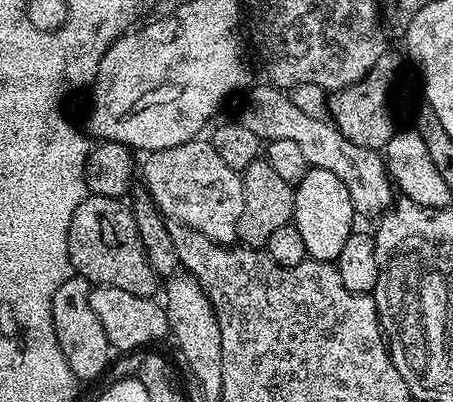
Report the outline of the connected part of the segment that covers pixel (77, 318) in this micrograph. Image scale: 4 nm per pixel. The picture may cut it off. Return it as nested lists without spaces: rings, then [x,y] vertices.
[[[72,276],[57,288],[51,301],[51,319],[57,336],[57,344],[74,372],[76,379],[95,378],[107,366],[113,357],[113,351],[105,336],[105,328],[101,328],[101,320],[97,320],[97,312],[89,304],[92,283],[86,278]]]

